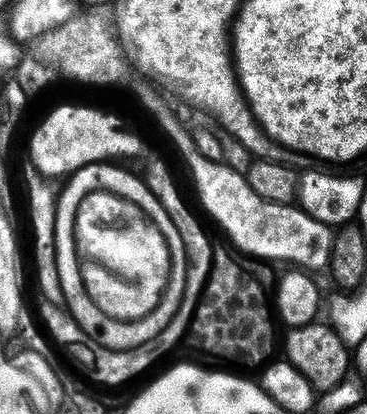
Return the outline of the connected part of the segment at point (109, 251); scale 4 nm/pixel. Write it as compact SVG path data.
M99 179L81 197L71 217L73 217L71 219L71 249L75 259L75 271L93 307L107 321L119 327L141 325L143 321L151 319L169 299L175 285L175 271L177 271L177 263L175 263L177 257L175 257L173 245L167 233L163 231L163 227L159 225L159 221L141 203L133 201L129 195L117 193L115 187L103 185Z

